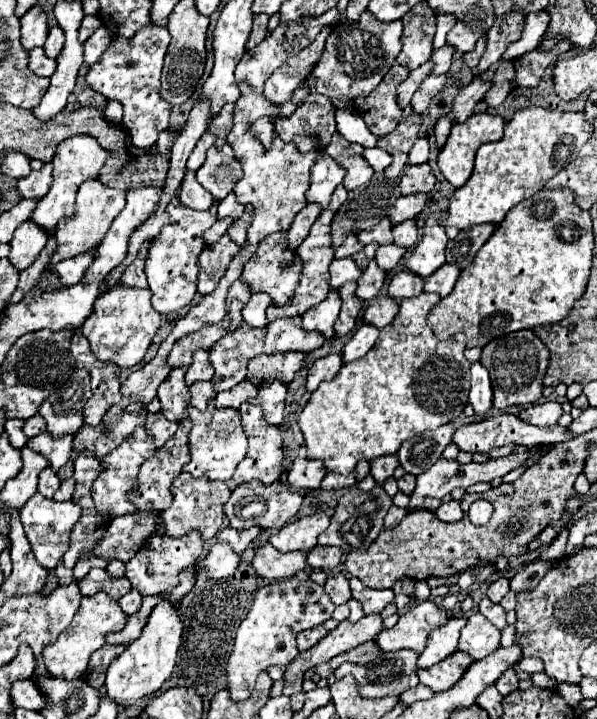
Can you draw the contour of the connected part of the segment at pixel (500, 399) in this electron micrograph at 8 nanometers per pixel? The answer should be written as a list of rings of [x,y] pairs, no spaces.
[[[520,330],[504,338],[492,340],[482,348],[480,362],[490,372],[492,390],[494,390],[492,406],[496,410],[504,410],[514,404],[534,404],[542,398],[542,390],[544,390],[542,380],[548,368],[548,350],[542,344],[542,340],[536,334],[532,334],[532,330]]]

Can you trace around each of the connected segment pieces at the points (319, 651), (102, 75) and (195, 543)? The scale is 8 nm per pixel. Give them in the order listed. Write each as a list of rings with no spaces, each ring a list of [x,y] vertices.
[[[370,614],[364,616],[362,620],[358,620],[356,624],[344,620],[338,624],[336,630],[332,630],[328,636],[324,636],[316,646],[312,646],[306,652],[300,652],[294,662],[290,662],[286,666],[284,672],[284,684],[292,686],[296,682],[304,680],[304,672],[308,672],[310,668],[328,662],[330,658],[352,650],[368,640],[372,640],[378,632],[382,630],[382,618],[380,614]]]
[[[144,26],[132,38],[114,38],[106,52],[94,62],[86,72],[86,82],[92,90],[104,94],[106,98],[114,98],[124,106],[122,124],[132,136],[134,146],[150,148],[162,130],[168,128],[170,118],[170,102],[160,96],[160,74],[164,64],[164,54],[170,44],[170,34],[166,28]]]
[[[194,530],[184,538],[170,538],[170,536],[152,536],[142,550],[126,564],[126,578],[130,580],[132,588],[136,588],[142,596],[146,594],[160,594],[168,592],[178,586],[178,574],[182,568],[192,566],[202,552],[202,538]]]

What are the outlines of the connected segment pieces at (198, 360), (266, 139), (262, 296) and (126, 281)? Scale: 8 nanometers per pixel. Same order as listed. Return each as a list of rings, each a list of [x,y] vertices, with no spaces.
[[[198,350],[194,354],[194,362],[192,366],[188,368],[186,372],[186,384],[192,386],[194,382],[198,380],[212,380],[214,376],[214,368],[210,364],[210,358],[208,358],[208,350]]]
[[[260,118],[258,122],[252,124],[252,132],[254,136],[262,142],[262,146],[268,150],[276,132],[274,132],[274,124],[272,124],[272,118]]]
[[[254,292],[250,302],[244,306],[242,316],[250,326],[266,326],[266,308],[272,304],[270,296],[266,292]]]
[[[145,242],[138,253],[138,258],[127,267],[122,275],[122,284],[136,288],[147,288],[148,282],[145,275],[145,263],[148,256],[149,243]]]

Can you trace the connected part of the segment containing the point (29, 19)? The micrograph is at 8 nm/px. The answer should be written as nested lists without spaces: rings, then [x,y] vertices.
[[[36,4],[32,6],[22,18],[22,36],[20,36],[20,42],[22,42],[22,48],[26,52],[38,48],[38,46],[44,46],[46,42],[46,34],[48,34],[48,18],[46,14],[42,12],[42,8]]]

